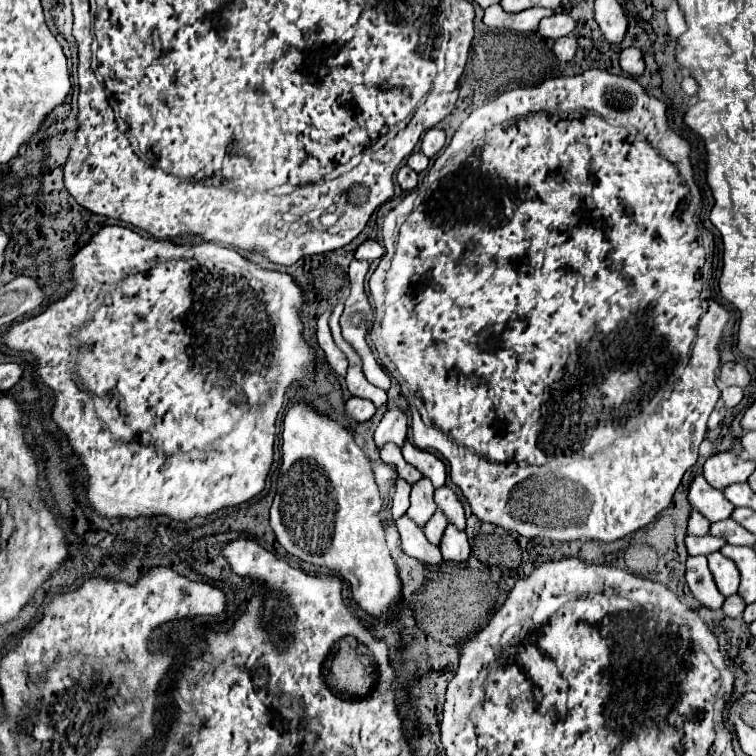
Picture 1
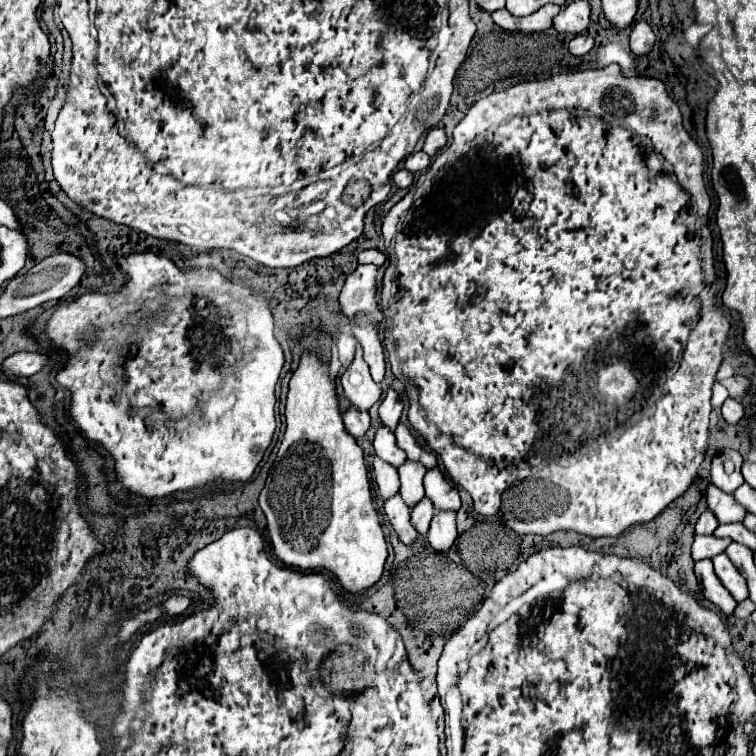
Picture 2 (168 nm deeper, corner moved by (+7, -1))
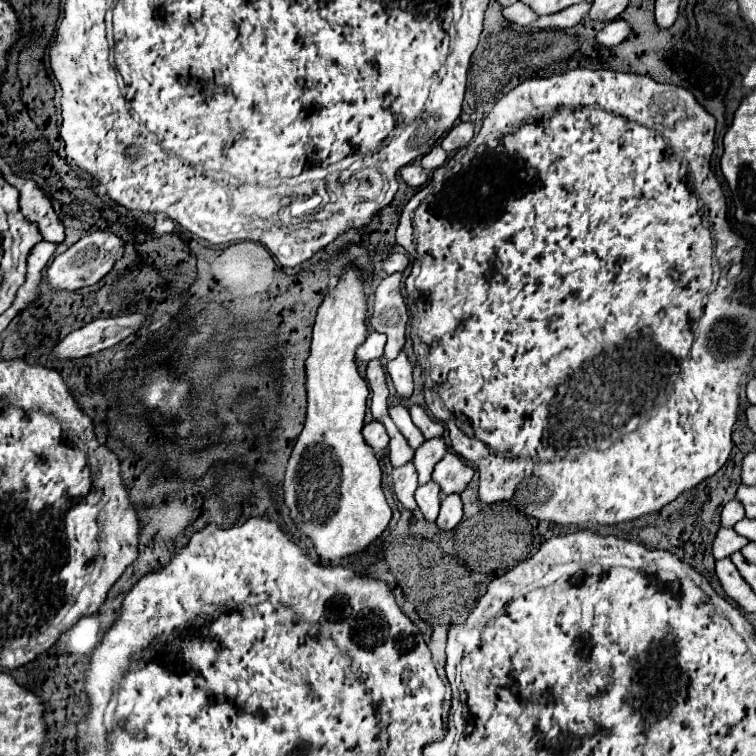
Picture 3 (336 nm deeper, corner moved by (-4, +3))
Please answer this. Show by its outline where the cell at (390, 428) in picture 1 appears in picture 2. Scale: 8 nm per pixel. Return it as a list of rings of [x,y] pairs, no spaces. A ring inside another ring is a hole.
[[[389,388],[383,402],[381,402],[381,406],[379,406],[381,424],[393,432],[397,428],[397,424],[399,424],[401,412],[403,412],[403,402],[399,400],[399,394],[393,388]]]

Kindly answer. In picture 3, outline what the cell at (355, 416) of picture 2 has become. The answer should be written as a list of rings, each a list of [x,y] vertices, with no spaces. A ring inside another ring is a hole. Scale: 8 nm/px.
[[[378,420],[366,424],[364,430],[362,430],[362,434],[364,434],[366,444],[372,446],[374,450],[386,450],[386,448],[388,448],[388,440],[390,440],[390,438],[388,438],[388,434],[386,434],[386,428],[384,428]]]

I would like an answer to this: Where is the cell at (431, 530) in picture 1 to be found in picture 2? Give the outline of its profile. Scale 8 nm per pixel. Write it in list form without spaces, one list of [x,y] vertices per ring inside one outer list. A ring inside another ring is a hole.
[[[423,498],[423,500],[411,510],[411,524],[413,524],[413,528],[415,528],[421,536],[427,536],[433,514],[435,514],[435,508],[433,508],[433,504],[429,502],[429,498]]]

